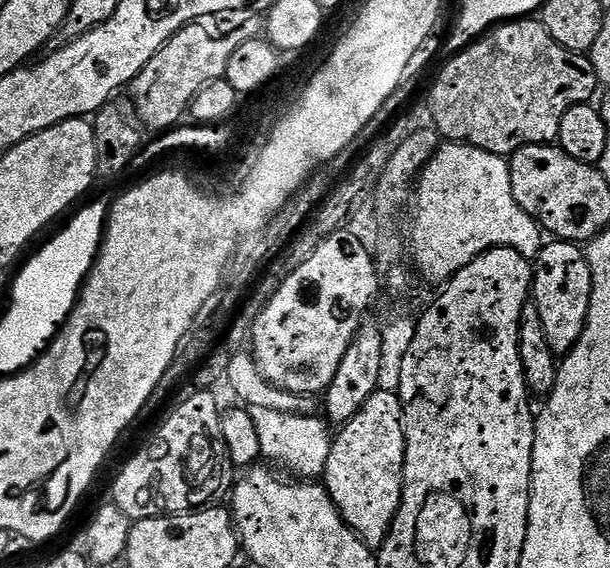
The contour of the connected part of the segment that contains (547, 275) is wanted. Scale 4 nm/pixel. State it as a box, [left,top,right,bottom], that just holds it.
[532,239,590,355]

